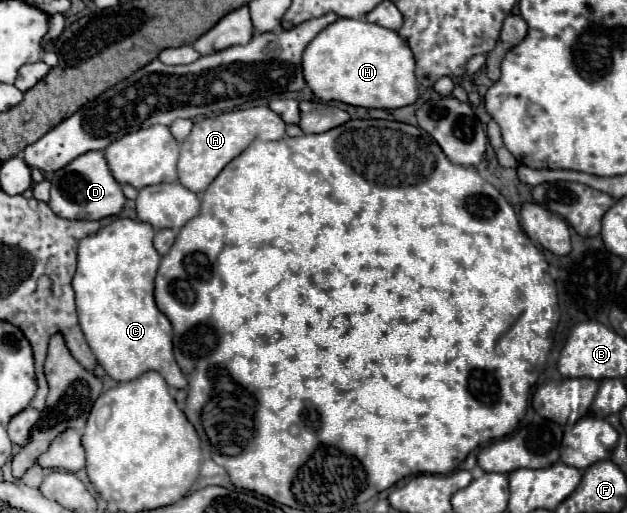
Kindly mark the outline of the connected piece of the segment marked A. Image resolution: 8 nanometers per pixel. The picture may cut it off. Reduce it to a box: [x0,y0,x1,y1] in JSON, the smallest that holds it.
[177,106,285,194]

